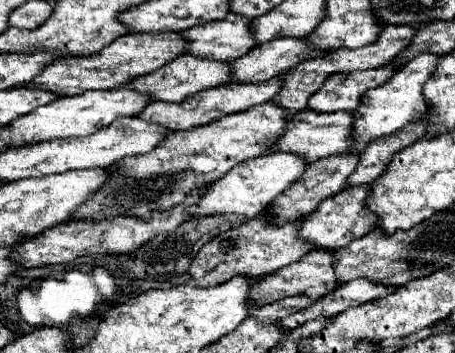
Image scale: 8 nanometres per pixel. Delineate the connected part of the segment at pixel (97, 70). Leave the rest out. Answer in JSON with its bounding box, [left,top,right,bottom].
[27,31,185,95]

